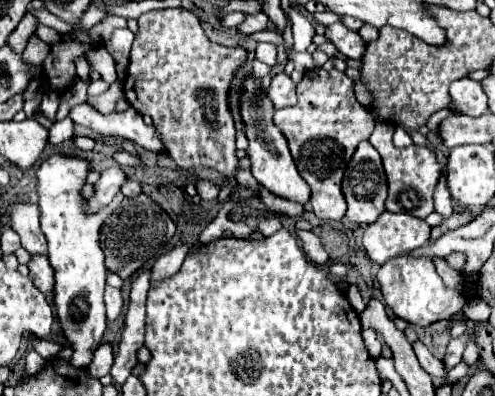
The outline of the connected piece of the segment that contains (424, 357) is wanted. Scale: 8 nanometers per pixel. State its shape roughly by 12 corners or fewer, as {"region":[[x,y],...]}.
{"region":[[420,339],[412,347],[422,369],[442,379],[446,369]]}

